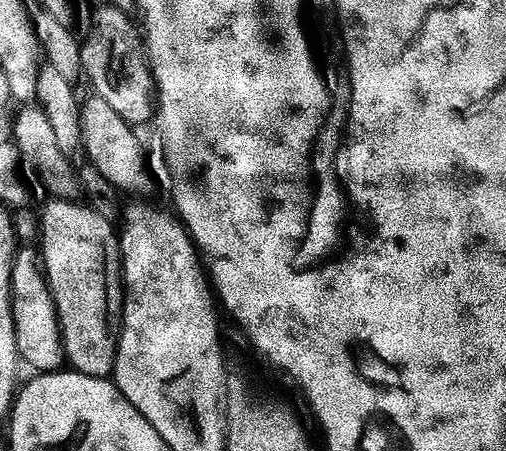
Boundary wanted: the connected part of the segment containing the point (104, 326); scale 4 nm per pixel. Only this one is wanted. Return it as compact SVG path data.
M61 198L47 201L40 209L40 267L58 312L65 363L76 372L109 377L114 371L122 322L119 305L110 301L106 281L106 252L113 253L116 248L115 225L113 228L111 217L100 214L89 203Z

